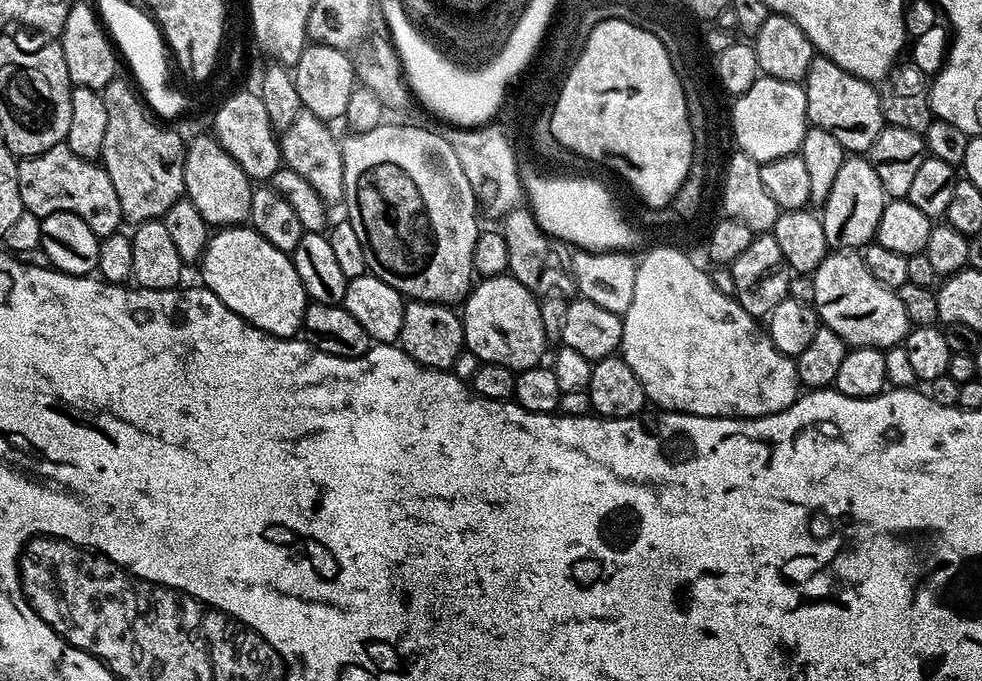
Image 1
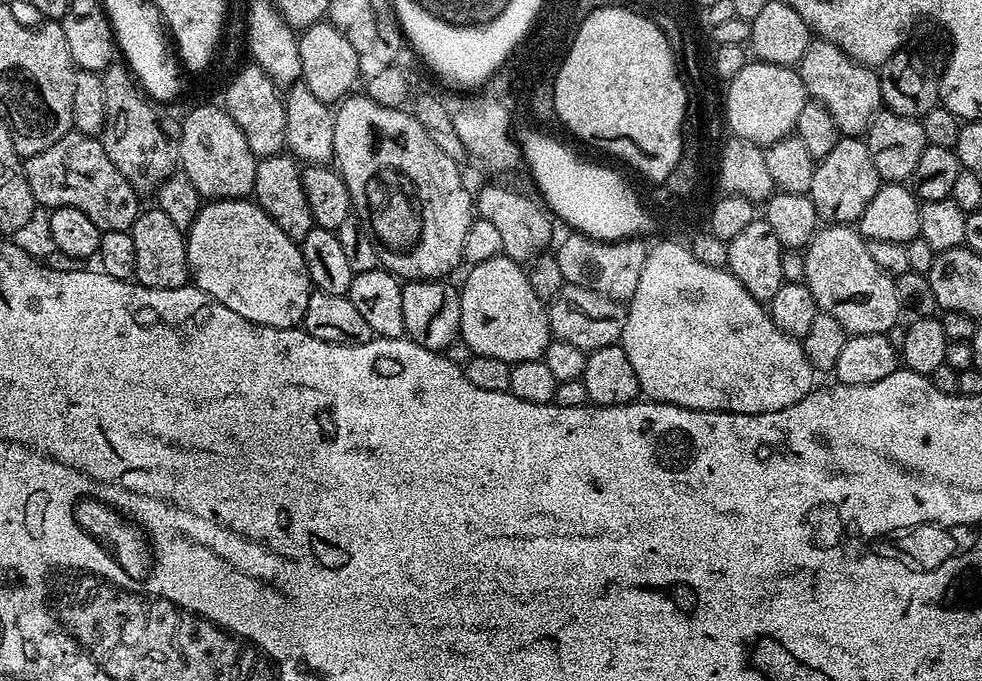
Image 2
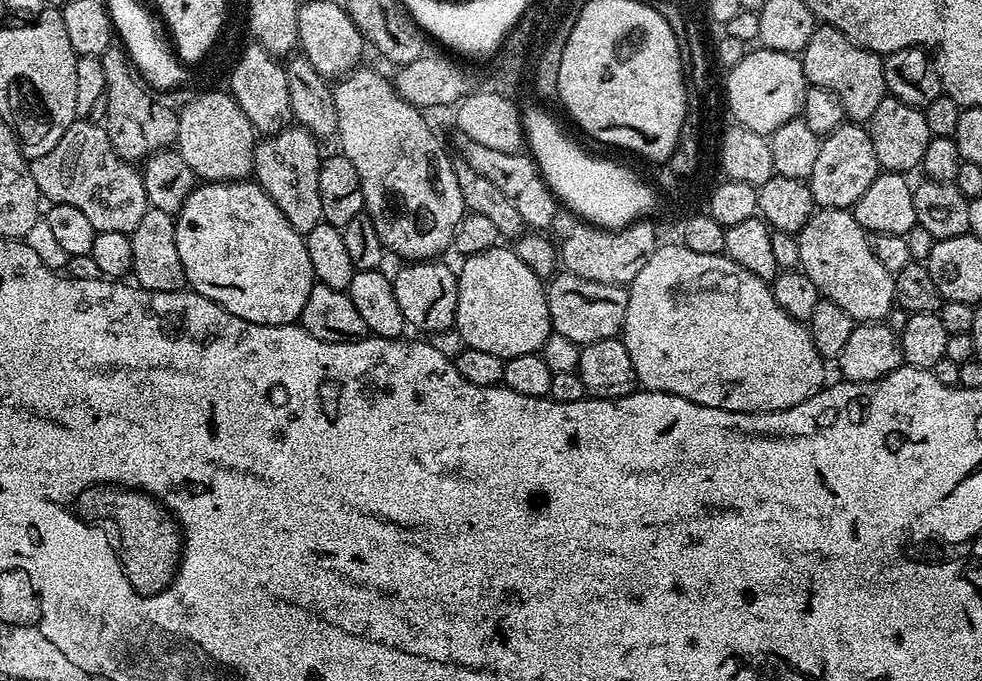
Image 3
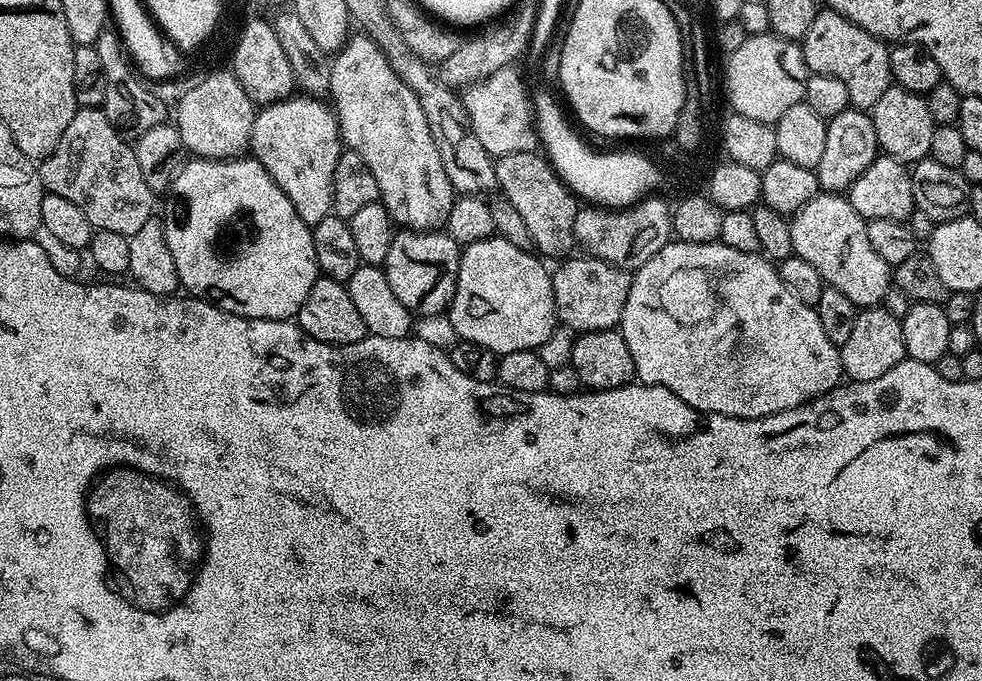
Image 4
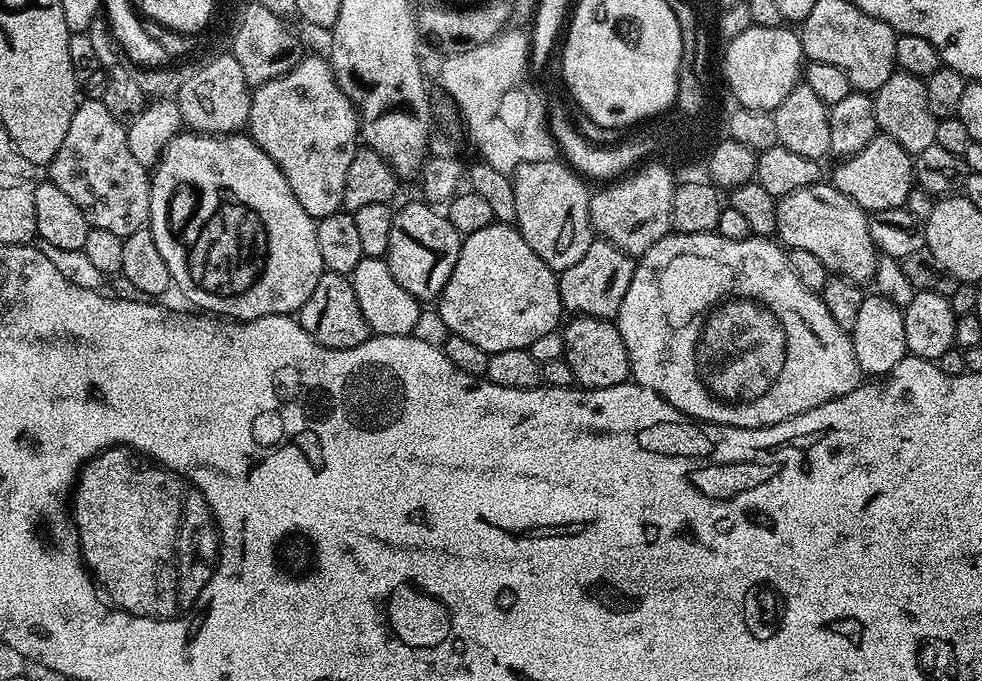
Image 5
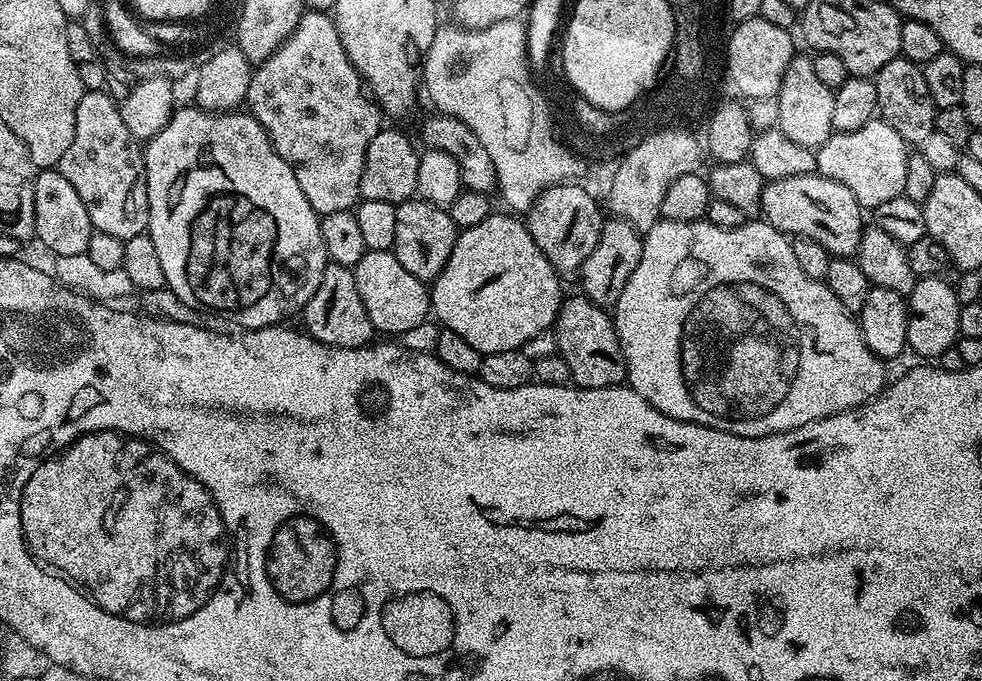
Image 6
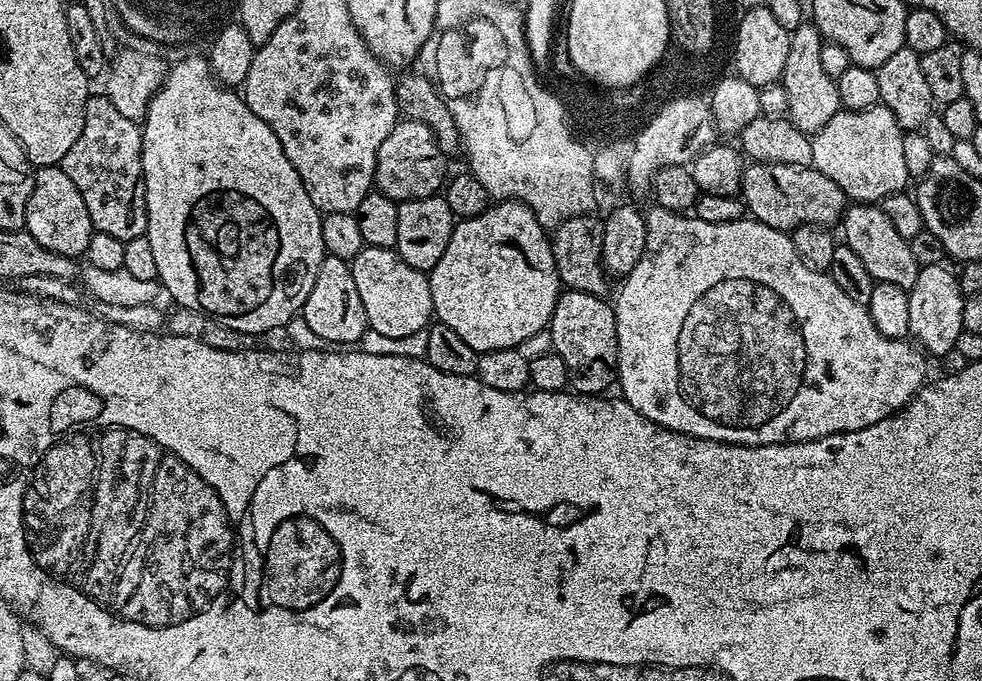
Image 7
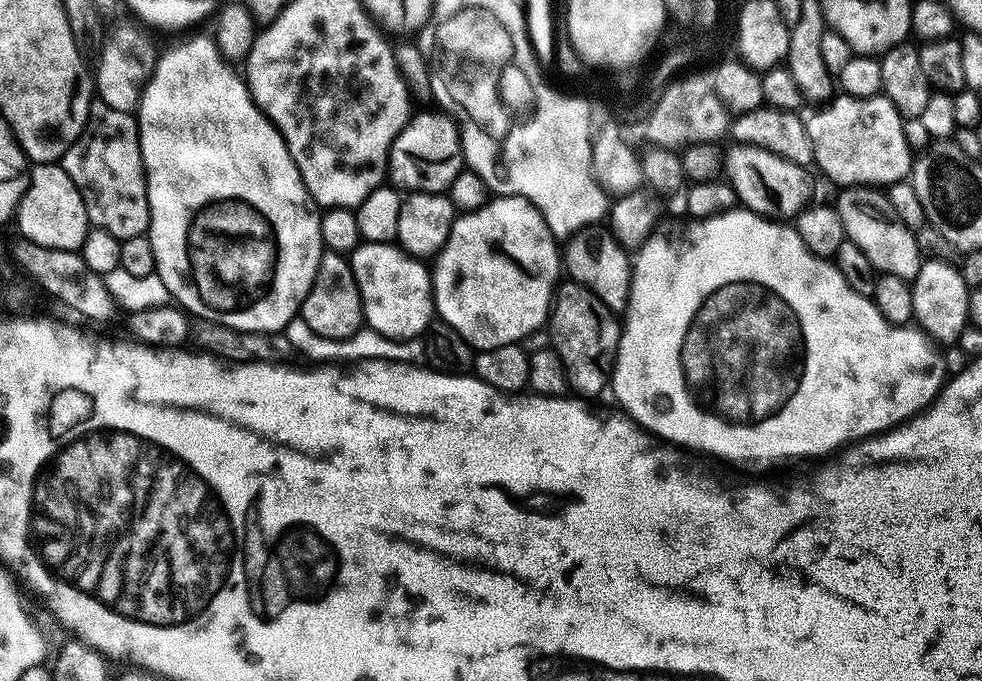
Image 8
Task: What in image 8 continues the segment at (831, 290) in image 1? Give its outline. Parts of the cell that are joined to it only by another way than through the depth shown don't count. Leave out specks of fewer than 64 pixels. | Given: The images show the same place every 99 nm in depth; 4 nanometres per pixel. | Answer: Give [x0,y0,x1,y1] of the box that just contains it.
[722,143,813,218]

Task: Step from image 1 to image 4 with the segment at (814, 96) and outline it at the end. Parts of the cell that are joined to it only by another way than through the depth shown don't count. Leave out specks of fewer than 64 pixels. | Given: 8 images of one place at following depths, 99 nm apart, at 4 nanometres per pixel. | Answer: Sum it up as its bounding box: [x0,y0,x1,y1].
[802,10,893,110]

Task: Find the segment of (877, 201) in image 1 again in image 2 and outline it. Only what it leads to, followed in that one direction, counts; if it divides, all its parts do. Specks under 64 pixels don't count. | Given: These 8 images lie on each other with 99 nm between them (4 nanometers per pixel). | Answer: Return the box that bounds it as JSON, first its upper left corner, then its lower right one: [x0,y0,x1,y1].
[810,138,882,225]

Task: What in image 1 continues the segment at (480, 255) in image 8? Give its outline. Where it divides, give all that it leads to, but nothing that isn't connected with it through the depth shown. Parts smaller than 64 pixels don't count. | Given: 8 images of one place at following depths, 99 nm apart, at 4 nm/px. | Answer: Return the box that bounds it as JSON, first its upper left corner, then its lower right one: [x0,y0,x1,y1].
[462,276,546,370]

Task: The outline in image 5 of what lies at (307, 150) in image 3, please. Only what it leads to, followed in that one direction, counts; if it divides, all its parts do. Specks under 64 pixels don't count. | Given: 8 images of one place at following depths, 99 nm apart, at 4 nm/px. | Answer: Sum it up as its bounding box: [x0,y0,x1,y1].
[246,55,360,221]

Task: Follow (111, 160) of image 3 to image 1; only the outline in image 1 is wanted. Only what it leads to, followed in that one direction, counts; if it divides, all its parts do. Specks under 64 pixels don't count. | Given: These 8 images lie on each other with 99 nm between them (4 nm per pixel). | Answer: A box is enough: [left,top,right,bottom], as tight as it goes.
[20,143,125,238]

